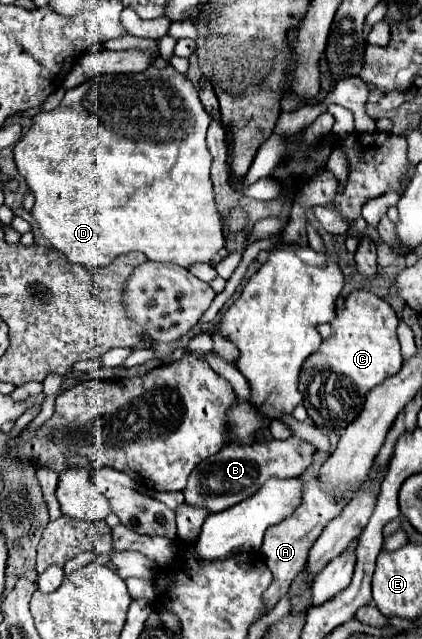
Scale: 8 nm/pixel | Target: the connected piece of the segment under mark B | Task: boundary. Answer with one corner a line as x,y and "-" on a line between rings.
291,436
283,442
277,442
275,438
271,438
265,444
255,442
251,446
231,442
225,448
221,448
215,456
209,456
207,460
203,460
203,464
195,466
195,472
191,472
187,486
183,490
185,504
205,508
211,514
223,512
251,498
271,478
277,478
277,480
297,478
311,464
313,454
315,454
315,448
297,436

